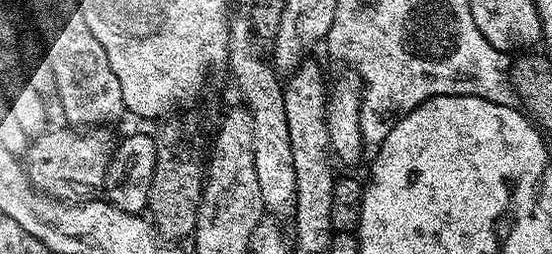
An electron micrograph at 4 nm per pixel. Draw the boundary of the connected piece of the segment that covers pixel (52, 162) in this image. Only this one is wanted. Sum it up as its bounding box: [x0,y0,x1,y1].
[26,128,114,203]

